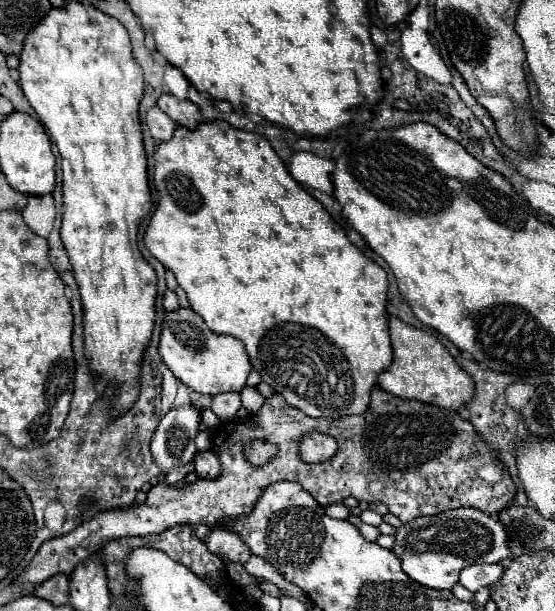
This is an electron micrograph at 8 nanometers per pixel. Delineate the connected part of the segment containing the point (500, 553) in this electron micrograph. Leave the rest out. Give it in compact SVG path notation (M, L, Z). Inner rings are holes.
M463 506L437 516L419 516L397 528L393 552L401 558L403 572L435 590L451 590L459 582L459 572L471 564L495 564L511 558L509 536L503 524L485 512Z

